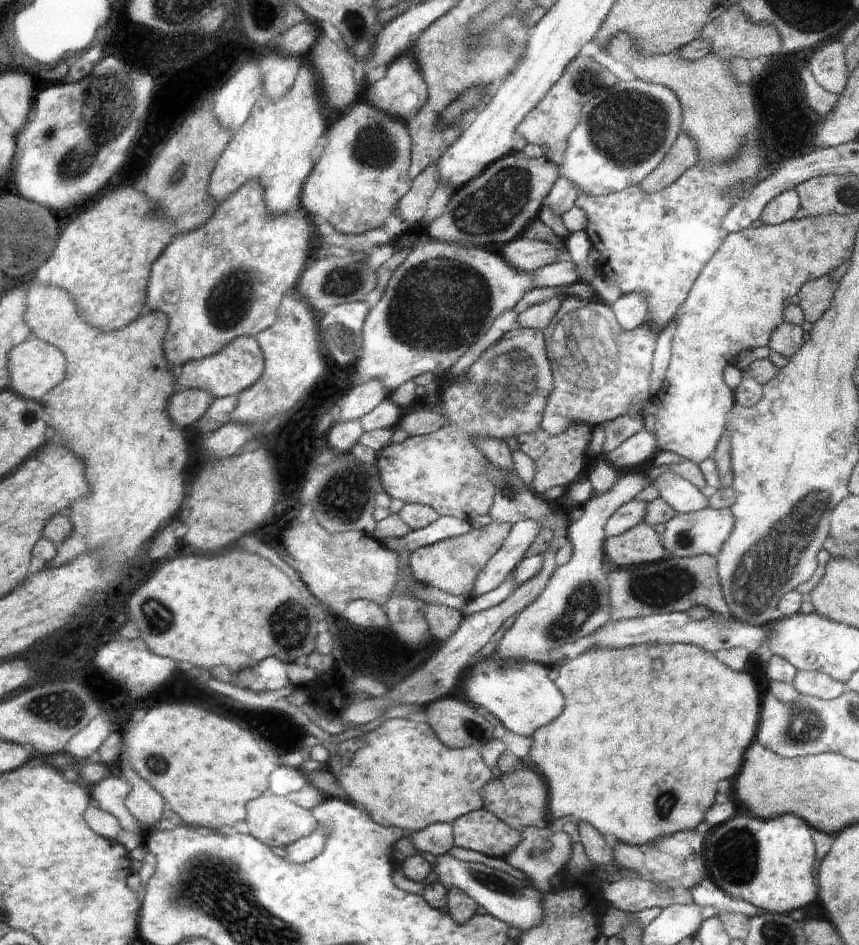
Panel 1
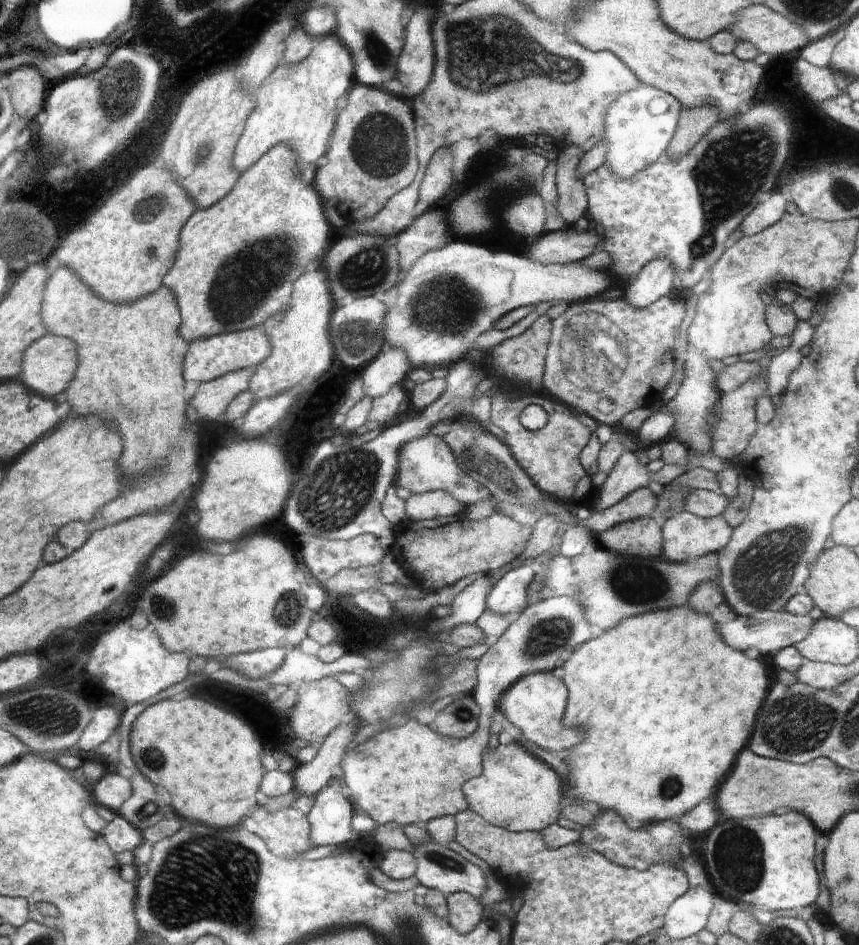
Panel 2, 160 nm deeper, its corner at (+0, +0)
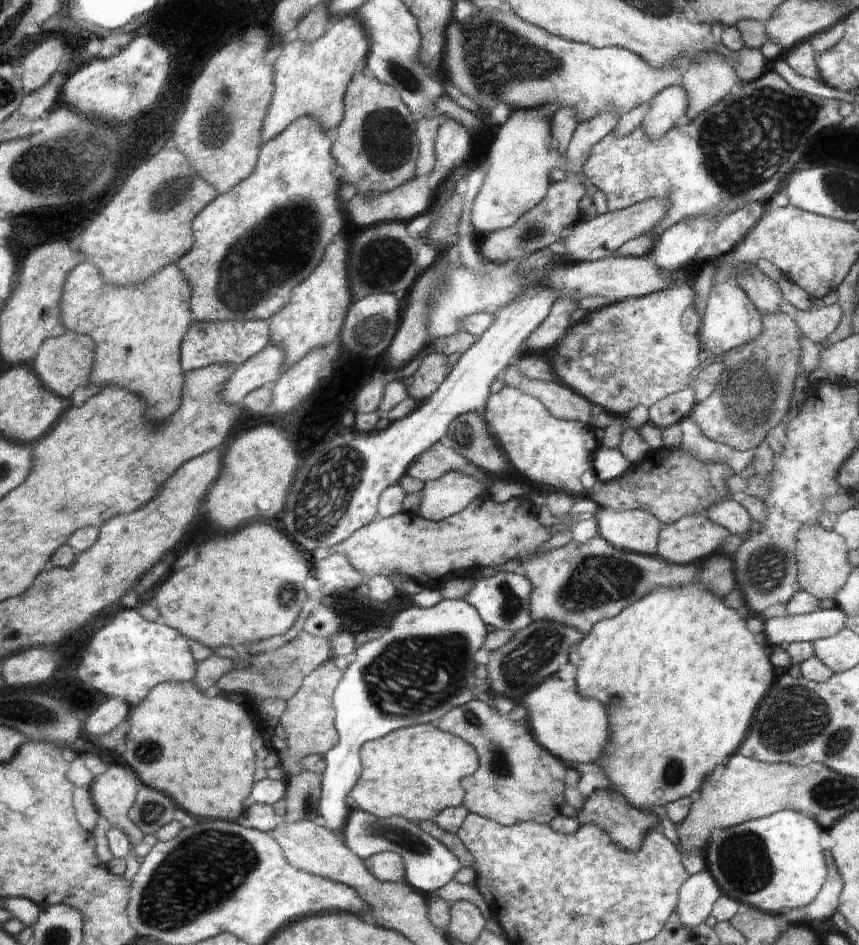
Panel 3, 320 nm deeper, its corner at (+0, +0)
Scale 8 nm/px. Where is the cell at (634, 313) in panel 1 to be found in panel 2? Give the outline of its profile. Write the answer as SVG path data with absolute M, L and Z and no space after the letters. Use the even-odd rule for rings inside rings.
M666 257L650 262L639 274L626 282L621 296L633 307L646 308L664 295L672 295L675 272Z

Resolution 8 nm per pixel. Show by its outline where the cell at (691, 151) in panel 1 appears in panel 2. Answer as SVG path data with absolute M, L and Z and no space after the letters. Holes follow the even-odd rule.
M700 105L699 108L683 107L679 117L678 130L671 138L667 155L672 160L679 159L721 118L721 112L714 105Z

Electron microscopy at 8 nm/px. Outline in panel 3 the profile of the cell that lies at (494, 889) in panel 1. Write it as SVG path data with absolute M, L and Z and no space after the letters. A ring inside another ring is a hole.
M350 808L346 828L342 830L345 845L353 850L363 861L376 853L392 851L403 858L406 868L405 881L420 892L432 892L442 888L446 882L454 878L454 874L460 870L460 861L446 846L438 842L434 837L426 834L418 824L412 824L408 819L388 817L378 818L362 809Z

